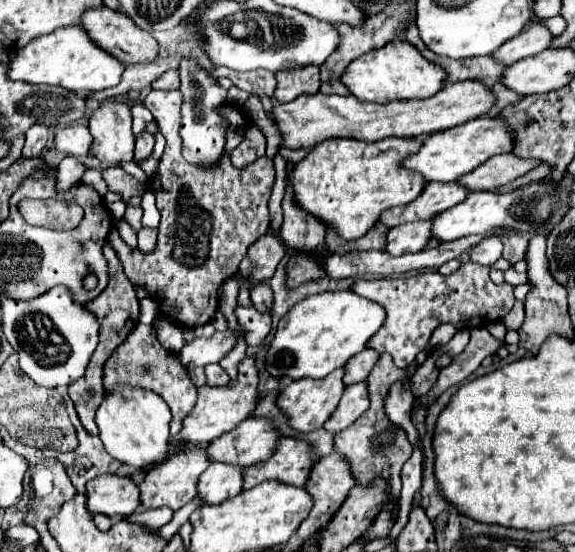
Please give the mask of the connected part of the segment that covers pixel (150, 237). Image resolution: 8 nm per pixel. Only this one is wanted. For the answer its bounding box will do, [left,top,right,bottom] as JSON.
[138,227,156,253]

